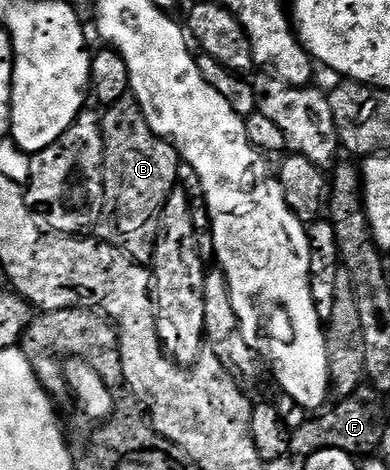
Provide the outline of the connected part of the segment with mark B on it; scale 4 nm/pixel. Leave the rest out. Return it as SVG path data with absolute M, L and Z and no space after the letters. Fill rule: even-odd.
M131 94L107 105L100 128L104 131L104 204L100 208L100 219L96 221L95 239L120 248L138 264L151 265L156 235L160 229L160 215L170 194L178 187L178 170L182 163L180 155L173 144L150 130L140 103Z

